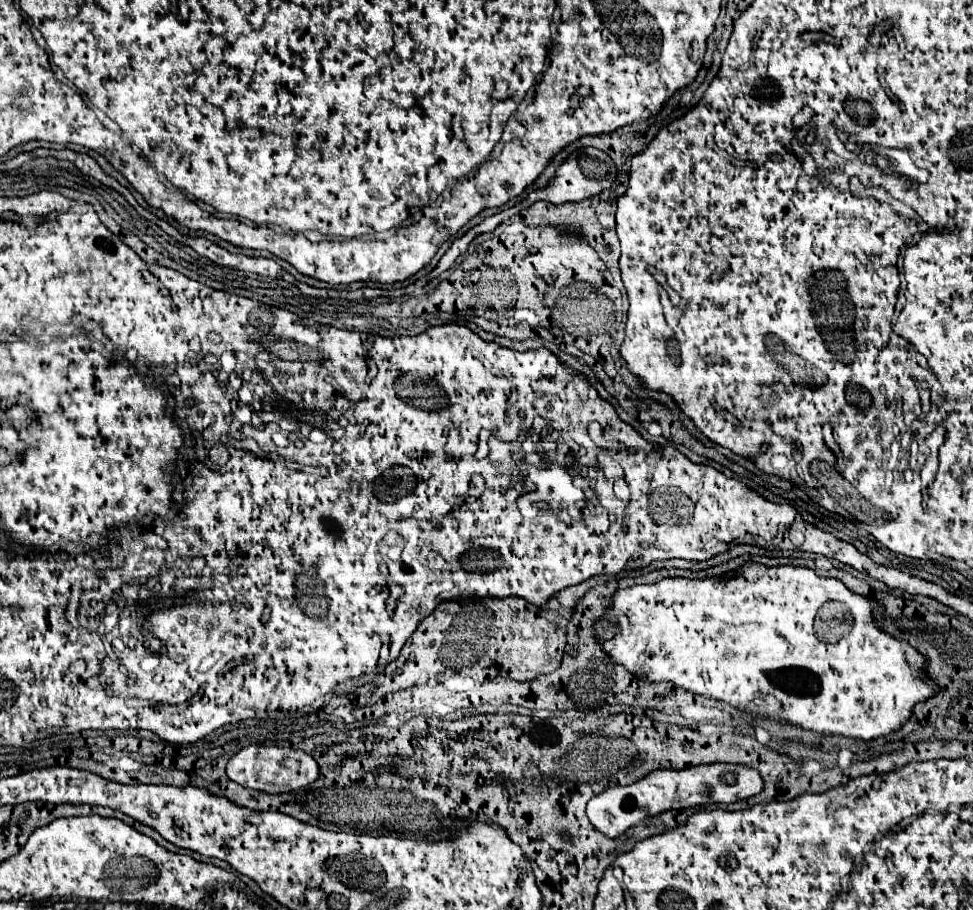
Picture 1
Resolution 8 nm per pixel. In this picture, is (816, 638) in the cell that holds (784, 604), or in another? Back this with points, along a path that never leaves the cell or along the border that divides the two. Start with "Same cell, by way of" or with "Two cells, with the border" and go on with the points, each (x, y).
Same cell, by way of (798, 638)

